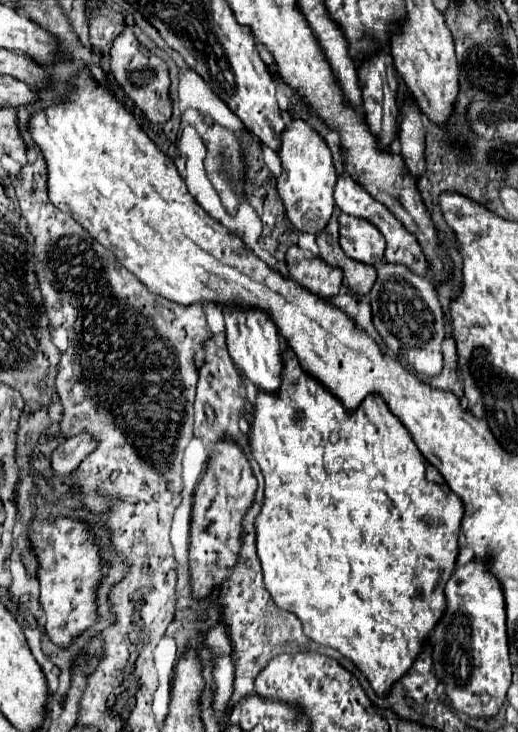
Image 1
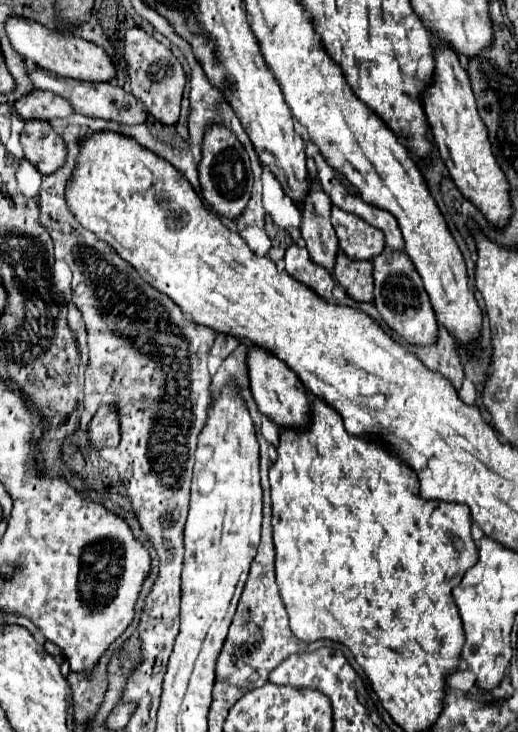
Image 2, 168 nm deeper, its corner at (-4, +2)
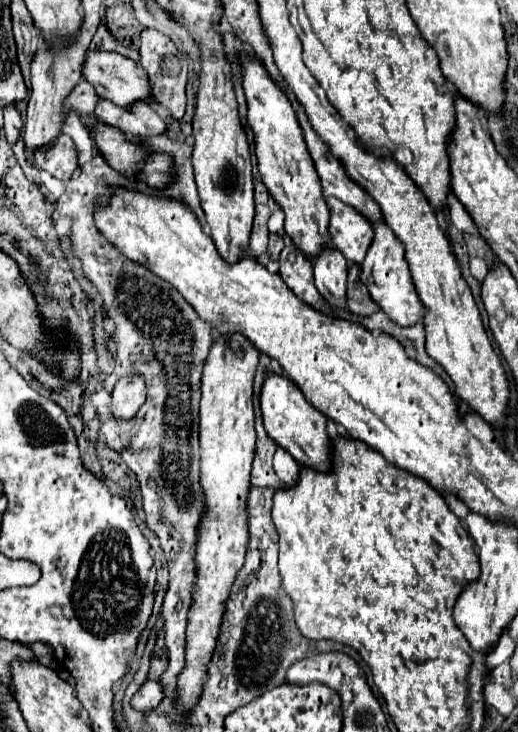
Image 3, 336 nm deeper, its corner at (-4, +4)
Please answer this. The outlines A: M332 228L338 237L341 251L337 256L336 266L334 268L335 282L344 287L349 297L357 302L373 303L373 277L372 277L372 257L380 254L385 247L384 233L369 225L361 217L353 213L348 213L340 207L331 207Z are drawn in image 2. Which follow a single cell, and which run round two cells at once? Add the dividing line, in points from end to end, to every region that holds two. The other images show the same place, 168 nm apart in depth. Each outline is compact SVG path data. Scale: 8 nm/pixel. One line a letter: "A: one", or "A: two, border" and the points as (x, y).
A: two, border (341, 249), (349, 259), (365, 259), (370, 261)

